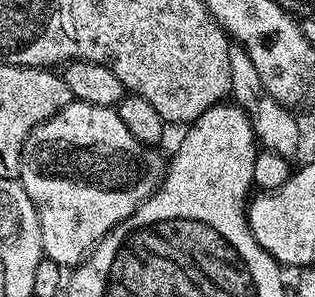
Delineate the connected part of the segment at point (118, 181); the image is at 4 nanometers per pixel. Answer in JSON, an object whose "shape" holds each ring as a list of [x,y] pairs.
{"shape":[[[73,100],[66,108],[62,108],[62,112],[58,112],[52,118],[48,118],[29,131],[20,153],[18,181],[22,184],[26,196],[30,196],[30,200],[38,212],[40,231],[42,232],[42,248],[47,261],[57,262],[61,268],[79,266],[88,257],[90,251],[100,243],[101,238],[106,237],[119,222],[126,221],[146,201],[150,193],[150,186],[148,187],[148,154],[150,154],[149,147],[144,146],[138,140],[134,140],[134,136],[130,136],[130,128],[126,128],[126,124],[122,124],[118,112],[110,106],[95,106]]]}

